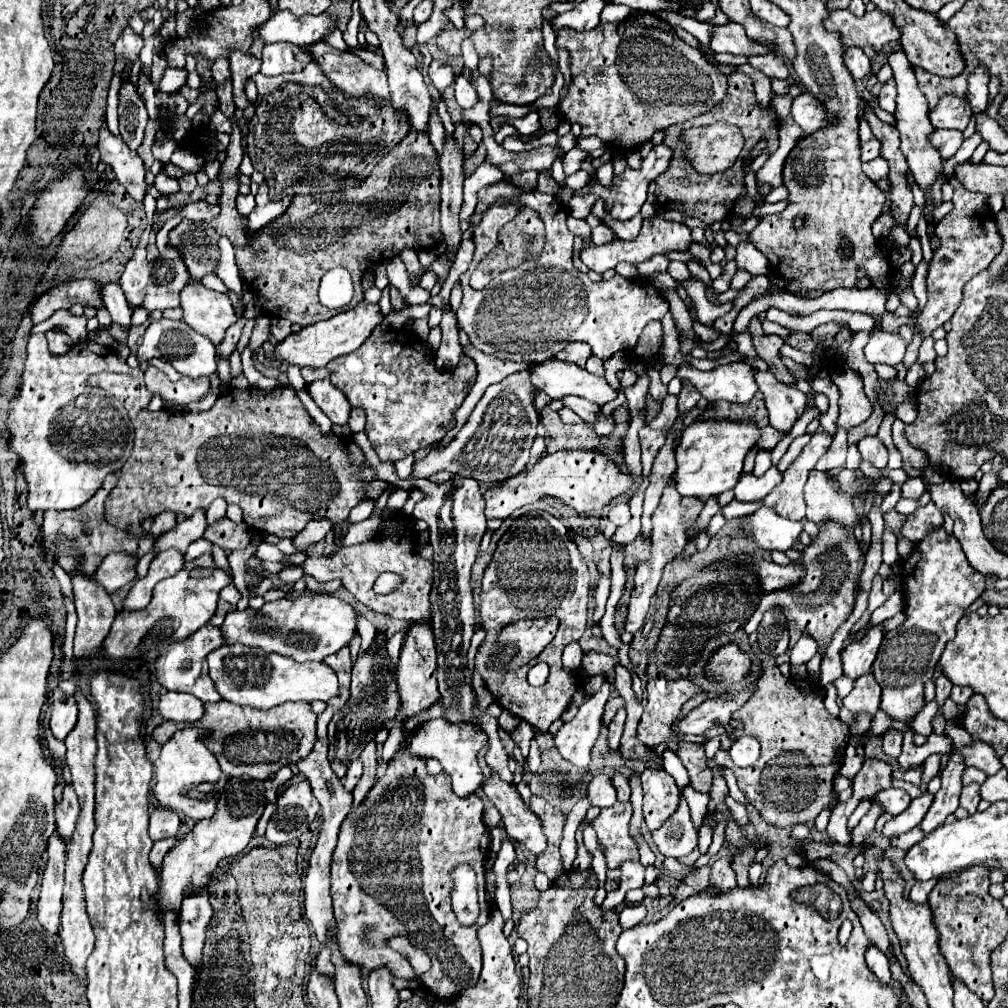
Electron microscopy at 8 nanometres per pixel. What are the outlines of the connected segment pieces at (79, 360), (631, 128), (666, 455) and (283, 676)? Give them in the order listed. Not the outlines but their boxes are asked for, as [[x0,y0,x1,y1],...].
[[9,334,133,512],[557,24,727,150],[641,432,675,540],[207,644,339,708]]

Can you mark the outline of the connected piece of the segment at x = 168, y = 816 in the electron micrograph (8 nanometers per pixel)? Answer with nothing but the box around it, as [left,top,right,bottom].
[149,808,179,842]

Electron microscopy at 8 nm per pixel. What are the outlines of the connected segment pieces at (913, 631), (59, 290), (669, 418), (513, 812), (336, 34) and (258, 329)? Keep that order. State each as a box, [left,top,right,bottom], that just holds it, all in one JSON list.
[[873,528,985,724],[31,280,101,324],[649,394,677,428],[483,774,547,856],[325,28,349,50],[249,314,271,352]]

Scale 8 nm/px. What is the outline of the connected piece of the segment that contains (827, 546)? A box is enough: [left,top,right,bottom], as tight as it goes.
[761,524,863,656]

